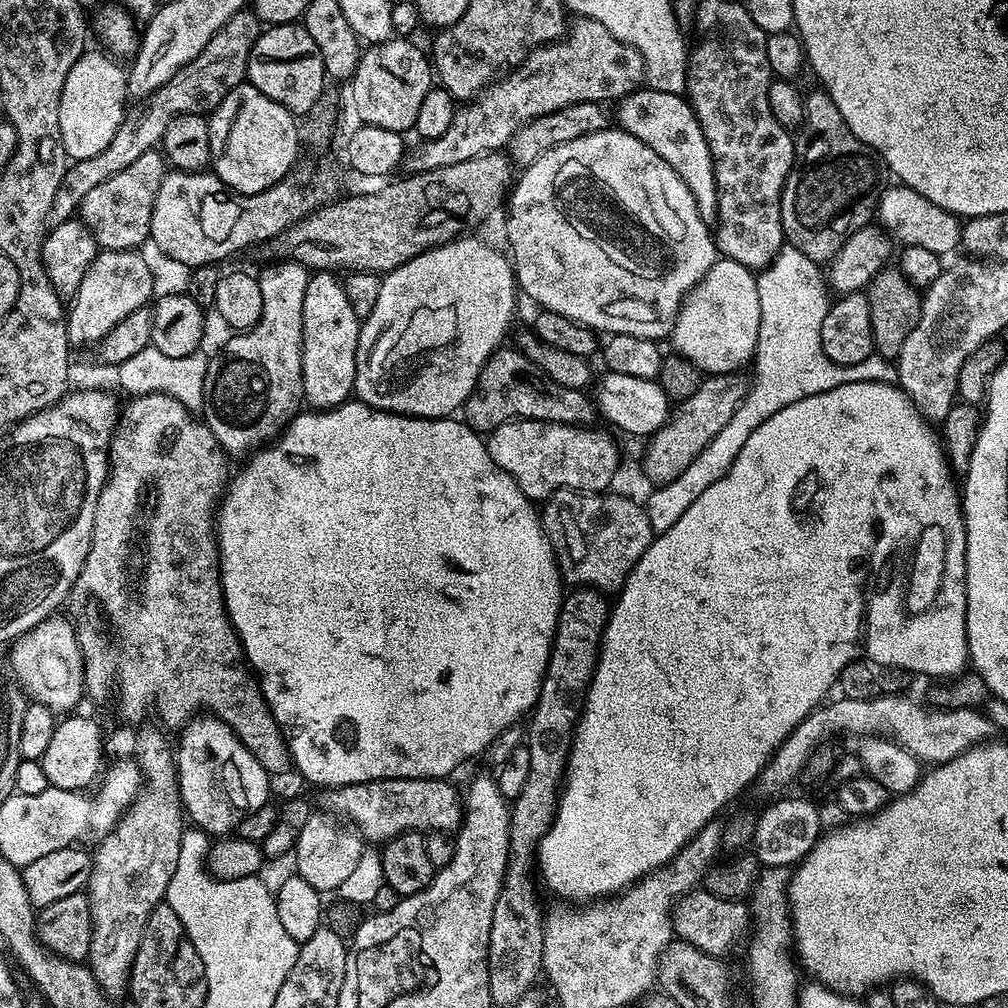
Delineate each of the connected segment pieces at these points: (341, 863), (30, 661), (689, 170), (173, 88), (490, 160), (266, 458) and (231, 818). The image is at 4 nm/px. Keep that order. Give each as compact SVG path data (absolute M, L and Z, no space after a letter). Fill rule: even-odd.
M313 811L306 818L306 826L296 839L294 857L296 856L295 871L298 875L310 882L314 890L322 894L335 893L342 882L357 868L357 863L366 851L366 841L351 824L337 818L327 811Z
M53 614L26 634L12 641L8 660L12 663L11 675L24 689L29 701L46 706L51 712L68 714L79 702L84 690L84 659L78 646L76 626L71 619Z
M641 86L630 95L620 97L615 108L614 120L618 127L634 134L638 142L646 142L646 146L650 146L650 150L654 150L662 162L670 162L678 178L690 186L690 194L694 194L694 202L702 218L709 222L715 221L718 190L714 178L714 162L706 134L702 134L702 126L687 99L681 94L666 94L666 90Z
M255 11L235 12L216 31L214 38L206 42L198 58L191 60L186 67L180 68L178 74L170 78L170 82L163 84L153 96L149 96L137 107L140 108L137 112L129 111L125 115L124 121L120 123L118 134L114 134L114 142L110 142L110 146L106 146L102 154L94 158L75 161L69 167L64 179L64 187L58 190L58 194L54 194L51 223L58 225L64 220L73 219L77 215L82 198L86 198L86 194L90 194L90 190L94 190L98 182L106 182L106 178L118 174L118 170L126 170L130 162L138 162L142 154L153 151L163 141L166 126L170 126L174 118L182 114L198 114L199 116L211 114L220 105L222 98L226 98L226 94L234 90L234 86L245 83L250 50L253 42L260 37L261 31L262 21Z
M498 151L498 152L488 152L484 156L479 156L478 158L470 158L466 162L454 162L454 166L442 166L441 168L425 168L423 170L416 170L416 173L413 174L413 176L404 176L401 178L401 180L396 180L393 179L391 182L393 184L388 184L385 186L385 188L380 188L377 190L377 192L364 192L361 194L361 196L348 196L343 200L343 198L337 199L336 201L333 201L331 204L327 204L322 208L319 208L316 212L311 212L309 216L306 218L302 218L301 220L298 221L297 224L294 226L290 226L287 228L282 234L278 234L273 238L273 240L268 240L266 243L259 245L258 252L260 252L261 256L261 261L264 262L275 262L277 260L293 260L295 264L301 264L303 268L309 269L309 270L315 270L318 272L330 272L333 270L341 270L340 268L345 268L345 273L351 274L351 273L357 273L357 272L370 272L370 273L379 273L379 274L387 274L389 272L392 272L397 268L398 266L402 266L406 262L410 262L410 258L414 258L418 254L422 254L426 250L430 250L431 248L436 248L440 244L446 244L448 243L449 240L455 240L457 237L459 237L461 234L467 233L469 230L475 229L472 228L475 226L475 224L480 224L483 222L484 219L487 218L487 216L492 216L496 212L496 207L503 205L505 203L506 197L509 195L510 189L514 183L514 165L509 159L507 155L503 151Z
M349 398L349 399L347 399L347 400L345 400L345 401L344 401L344 403L342 403L342 404L339 404L339 405L338 405L338 406L337 406L337 407L336 407L336 408L326 408L326 409L323 409L323 410L301 410L301 411L299 411L299 412L297 412L297 413L296 413L296 417L294 417L294 418L293 418L293 419L292 419L292 420L291 420L291 421L290 421L290 422L289 422L289 424L288 424L288 425L287 425L287 426L286 426L286 427L285 427L285 428L284 428L284 431L283 431L283 432L281 432L281 433L280 433L280 435L279 435L279 437L278 437L278 438L277 438L277 439L275 439L275 440L273 440L273 441L271 441L271 443L269 443L269 444L268 444L268 445L267 445L267 446L264 446L264 447L261 447L261 448L260 448L260 449L259 449L259 450L257 450L257 451L255 451L255 452L253 452L253 453L251 453L251 455L249 455L249 456L248 456L248 457L247 457L247 460L246 460L246 462L244 462L244 463L248 463L248 464L244 464L244 465L242 465L242 466L241 466L241 468L240 468L240 469L238 469L238 470L237 470L237 472L236 472L236 469L235 469L235 471L233 471L233 472L232 472L232 473L231 473L231 476L230 476L230 479L229 479L229 480L228 480L228 481L227 481L227 484L226 484L226 491L225 491L225 493L224 493L224 495L223 495L223 496L221 496L221 497L220 497L220 503L219 503L219 505L218 505L218 507L217 507L217 509L216 509L216 515L215 515L215 517L214 517L214 527L215 527L215 529L216 529L216 547L217 547L217 549L218 549L218 551L219 551L219 553L220 553L220 585L221 585L221 586L222 586L222 590L223 590L223 591L224 591L224 605L225 605L225 606L226 606L226 610L227 610L227 611L228 611L228 617L229 617L229 618L230 618L230 622L231 622L231 623L232 623L232 625L233 625L233 626L234 626L234 630L235 630L235 631L236 631L236 633L237 633L237 634L238 634L238 638L239 638L239 639L240 639L240 644L241 644L241 646L242 646L242 647L243 647L243 648L244 648L244 659L245 659L245 661L247 661L247 663L248 663L248 664L249 664L249 665L250 665L250 668L251 668L251 671L252 671L252 672L253 672L253 673L255 673L255 675L256 675L256 676L257 676L257 677L258 677L258 683L259 683L259 686L260 686L260 692L261 692L261 693L262 693L262 695L264 695L264 700L265 700L265 701L266 701L266 703L268 703L268 709L270 709L270 710L271 710L271 712L272 712L272 713L273 713L273 714L274 714L274 718L275 718L275 719L276 719L276 721L277 721L277 722L278 722L278 723L280 723L280 727L281 727L281 728L283 728L283 730L284 730L284 739L285 739L285 740L287 740L287 741L288 741L288 752L289 752L289 753L290 753L290 754L291 754L291 755L292 755L292 763L293 763L293 765L294 765L294 768L295 768L295 771L297 771L297 770L298 770L298 771L300 771L300 772L301 772L301 774L302 774L302 775L304 775L304 776L305 776L305 778L306 778L306 779L308 779L308 780L309 780L309 782L310 782L310 783L312 783L312 784L317 784L317 786L318 786L318 787L320 787L320 790L327 790L327 789L329 789L329 788L341 788L341 787L342 787L342 786L350 786L350 785L351 785L351 784L357 784L357 783L358 783L358 782L374 782L374 781L375 781L375 780L393 780L393 779L394 779L394 778L414 778L414 779L415 779L415 780L443 780L443 779L445 779L445 778L448 778L448 777L451 777L451 775L450 775L450 774L451 774L451 772L452 772L452 771L454 771L454 770L455 770L455 768L456 768L456 767L458 767L458 766L459 766L459 764L460 764L460 763L462 763L462 762L463 762L463 760L468 760L468 759L470 759L470 758L471 758L471 756L476 756L476 755L478 755L478 754L479 754L479 752L480 752L480 755L481 755L481 754L484 754L484 753L487 753L487 750L488 750L488 747L490 747L490 745L491 745L491 744L493 744L493 742L495 742L495 740L496 740L496 739L497 739L497 738L498 738L498 734L502 734L502 730L506 730L506 729L507 729L507 728L510 728L510 727L513 727L513 726L516 726L516 725L519 725L519 724L520 724L520 723L521 723L521 721L520 721L520 719L522 719L522 718L523 718L523 716L524 716L524 719L525 719L525 717L527 717L527 716L528 716L528 715L529 715L529 713L531 713L531 711L532 711L532 709L533 709L533 708L535 708L535 707L536 707L536 700L537 700L537 699L538 699L538 698L539 698L539 697L540 697L540 683L542 683L542 682L543 682L543 680L544 680L544 675L545 675L545 674L546 674L546 666L547 666L547 665L548 665L548 659L549 659L549 658L550 658L550 654L551 654L551 653L552 653L552 639L553 639L553 638L554 638L554 634L555 634L555 633L556 633L556 623L557 623L557 622L558 622L558 614L559 614L559 613L560 613L560 601L561 601L561 599L562 599L562 591L561 591L561 592L560 592L560 588L561 588L561 589L562 589L562 577L561 577L561 574L560 574L560 568L559 568L559 566L557 566L557 564L556 564L556 555L555 555L555 554L554 554L554 550L553 550L553 549L552 549L552 543L551 543L551 542L550 542L550 538L549 538L549 537L548 537L548 535L547 535L547 534L545 534L545 532L544 532L544 522L543 522L543 519L542 519L542 516L541 516L541 513L540 513L540 512L539 512L539 511L538 511L538 508L537 508L537 505L536 505L536 504L535 504L535 503L533 503L533 501L531 501L531 500L529 500L529 499L528 499L528 496L527 496L527 495L526 495L526 493L524 493L524 491L522 491L522 489L520 489L520 487L519 487L519 486L518 486L518 482L514 482L514 478L510 478L510 474L506 474L506 470L502 470L502 466L498 466L498 465L497 465L497 464L496 464L496 463L495 463L495 462L494 462L494 458L490 458L490 450L489 450L489 449L488 449L488 445L487 445L487 443L486 443L486 440L485 440L485 437L484 437L484 436L483 436L483 435L481 435L481 433L479 433L479 432L477 432L477 431L476 431L476 429L474 429L474 428L471 428L471 426L470 426L470 425L468 425L468 424L467 424L467 422L465 422L465 421L464 421L464 420L463 420L463 419L460 419L460 418L441 418L441 419L438 419L438 420L427 420L427 419L426 419L426 418L425 418L425 416L406 416L406 415L403 415L403 414L401 414L401 413L399 413L399 412L383 412L383 411L382 411L382 410L378 410L378 409L377 409L377 408L371 408L371 407L370 407L370 405L369 405L369 404L363 404L363 403L362 403L362 402L361 402L361 400L357 400L357 399L355 399L355 398Z
M197 715L184 725L179 736L180 745L175 745L174 755L180 803L187 819L201 832L212 838L227 837L239 829L251 812L269 803L269 772L218 717Z

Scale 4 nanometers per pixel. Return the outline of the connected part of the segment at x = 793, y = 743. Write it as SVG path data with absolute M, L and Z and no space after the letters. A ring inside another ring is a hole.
M896 695L879 696L873 700L839 698L840 700L834 701L833 704L828 702L819 708L815 708L782 742L779 750L772 755L770 763L765 766L762 773L762 785L764 784L765 794L775 797L777 794L780 794L775 794L775 792L780 792L783 788L790 787L795 780L799 781L806 762L810 758L810 754L814 754L814 750L818 750L818 746L827 744L833 738L836 738L832 736L856 736L855 738L884 737L896 744L900 744L910 754L916 756L919 761L928 766L946 764L951 760L958 759L964 752L971 751L977 744L982 744L993 739L993 722L988 719L983 711L974 708L941 708L939 706L929 706L927 703L925 703L926 705L919 704L918 701L911 700L908 696Z

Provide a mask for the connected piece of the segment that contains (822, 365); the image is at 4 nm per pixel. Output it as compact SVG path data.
M785 243L771 264L757 275L758 306L760 307L760 325L756 343L756 378L751 379L746 398L736 407L734 418L722 426L721 432L714 437L714 442L678 474L678 478L669 484L653 487L646 499L648 517L653 533L659 534L670 530L686 509L694 503L709 486L714 486L734 466L734 458L742 451L742 446L770 418L802 398L814 394L826 394L834 386L846 382L856 382L863 378L892 378L896 376L896 365L883 358L869 358L857 364L836 364L824 352L822 346L822 322L830 307L830 289L826 283L821 265L814 263L802 250Z

